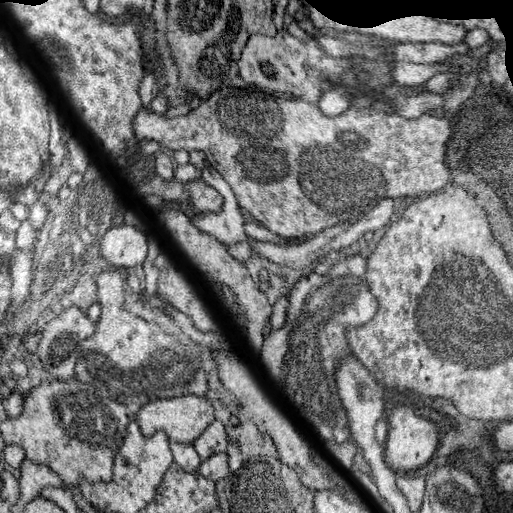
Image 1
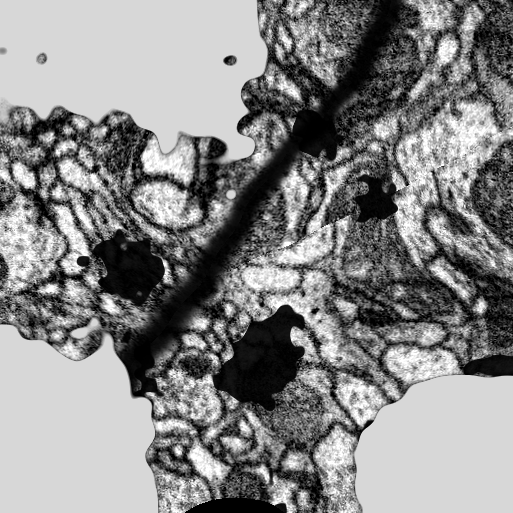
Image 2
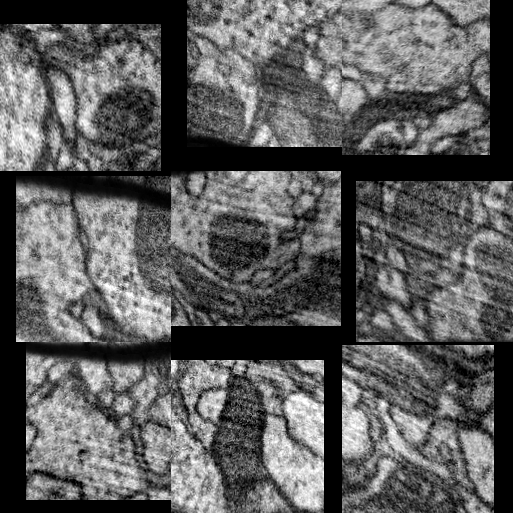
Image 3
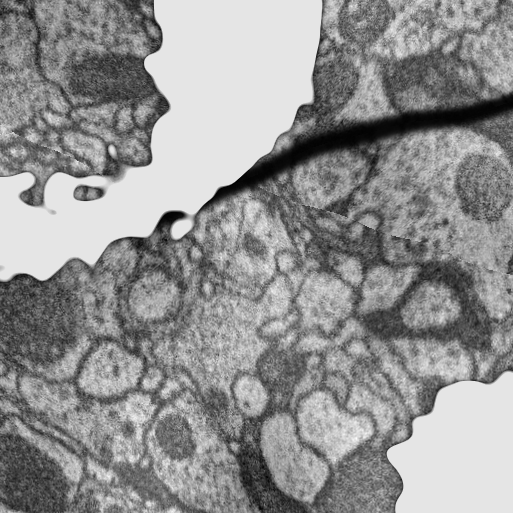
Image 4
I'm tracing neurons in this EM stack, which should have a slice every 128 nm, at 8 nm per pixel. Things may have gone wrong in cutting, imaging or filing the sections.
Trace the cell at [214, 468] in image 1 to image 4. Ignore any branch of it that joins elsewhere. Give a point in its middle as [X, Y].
[252, 397]

